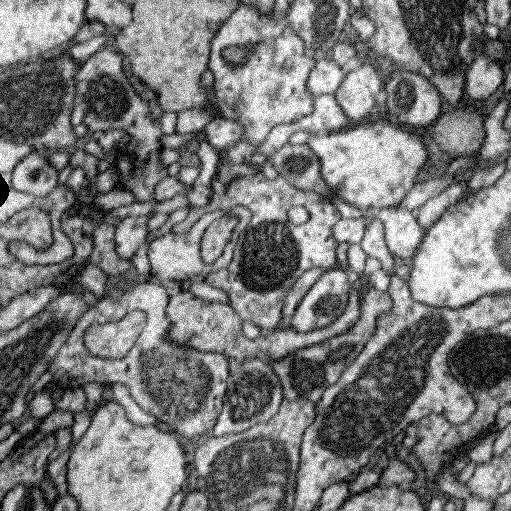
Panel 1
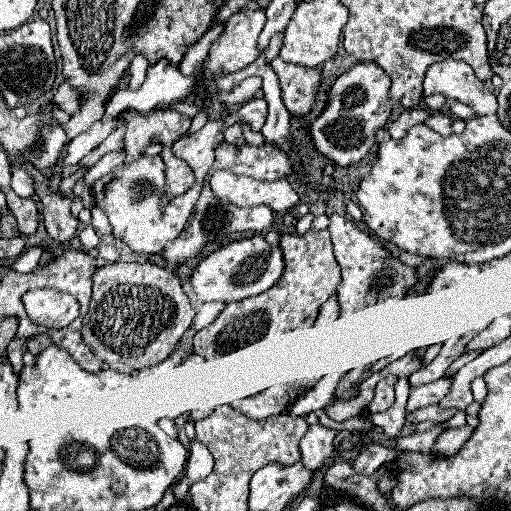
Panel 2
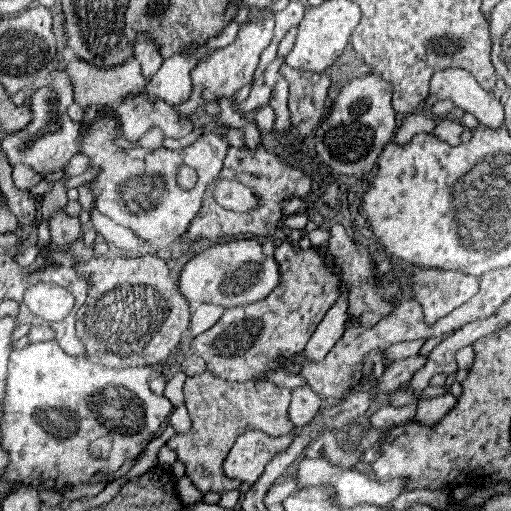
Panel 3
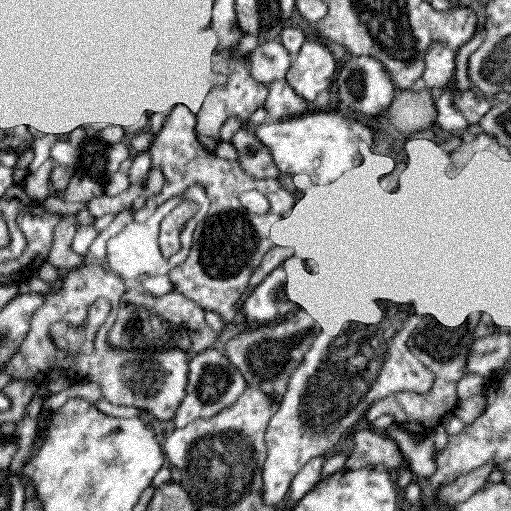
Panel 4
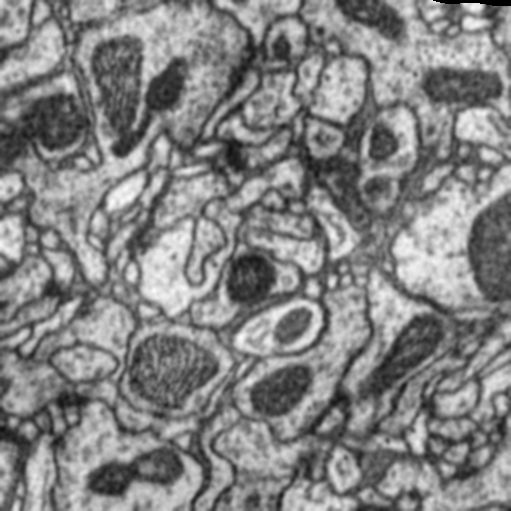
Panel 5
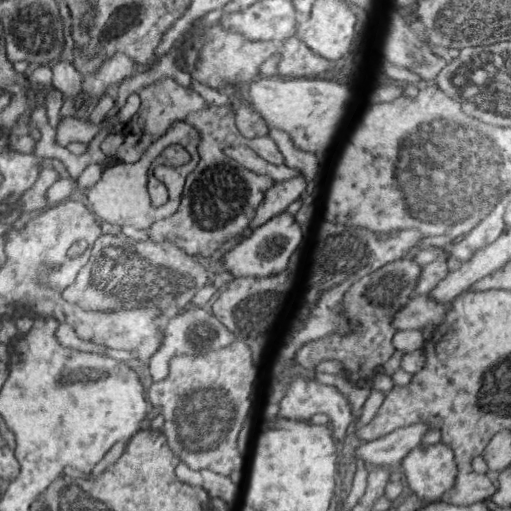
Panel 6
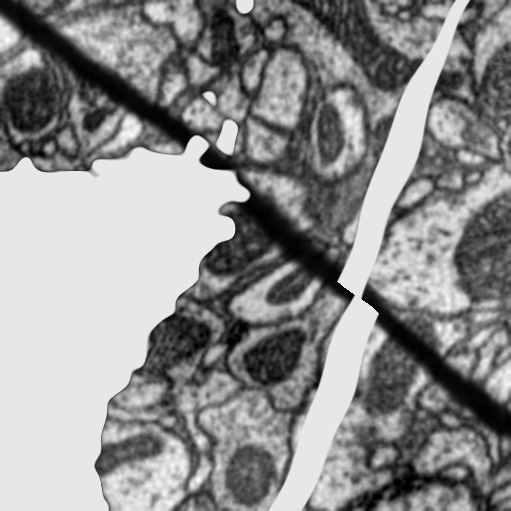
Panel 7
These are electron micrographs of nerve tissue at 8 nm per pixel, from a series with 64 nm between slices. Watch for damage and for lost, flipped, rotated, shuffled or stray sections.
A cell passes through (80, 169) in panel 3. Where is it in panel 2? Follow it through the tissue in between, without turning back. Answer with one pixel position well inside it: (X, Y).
(115, 142)

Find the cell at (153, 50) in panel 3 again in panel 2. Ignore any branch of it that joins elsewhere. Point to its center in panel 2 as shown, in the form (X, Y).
(139, 68)

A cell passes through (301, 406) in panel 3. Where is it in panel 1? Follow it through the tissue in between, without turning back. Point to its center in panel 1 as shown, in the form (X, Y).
(339, 493)

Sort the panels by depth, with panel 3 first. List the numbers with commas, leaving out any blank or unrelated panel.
3, 2, 5, 7, 6, 4, 1

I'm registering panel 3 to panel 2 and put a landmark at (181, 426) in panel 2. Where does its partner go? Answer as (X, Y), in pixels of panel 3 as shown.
(164, 386)

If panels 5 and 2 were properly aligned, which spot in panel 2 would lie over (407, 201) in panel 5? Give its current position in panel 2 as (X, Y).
(374, 147)

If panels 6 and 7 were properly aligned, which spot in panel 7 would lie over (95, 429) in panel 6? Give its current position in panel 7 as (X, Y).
(143, 503)

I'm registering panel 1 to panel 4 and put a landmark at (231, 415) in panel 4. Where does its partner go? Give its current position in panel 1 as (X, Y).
(263, 427)

